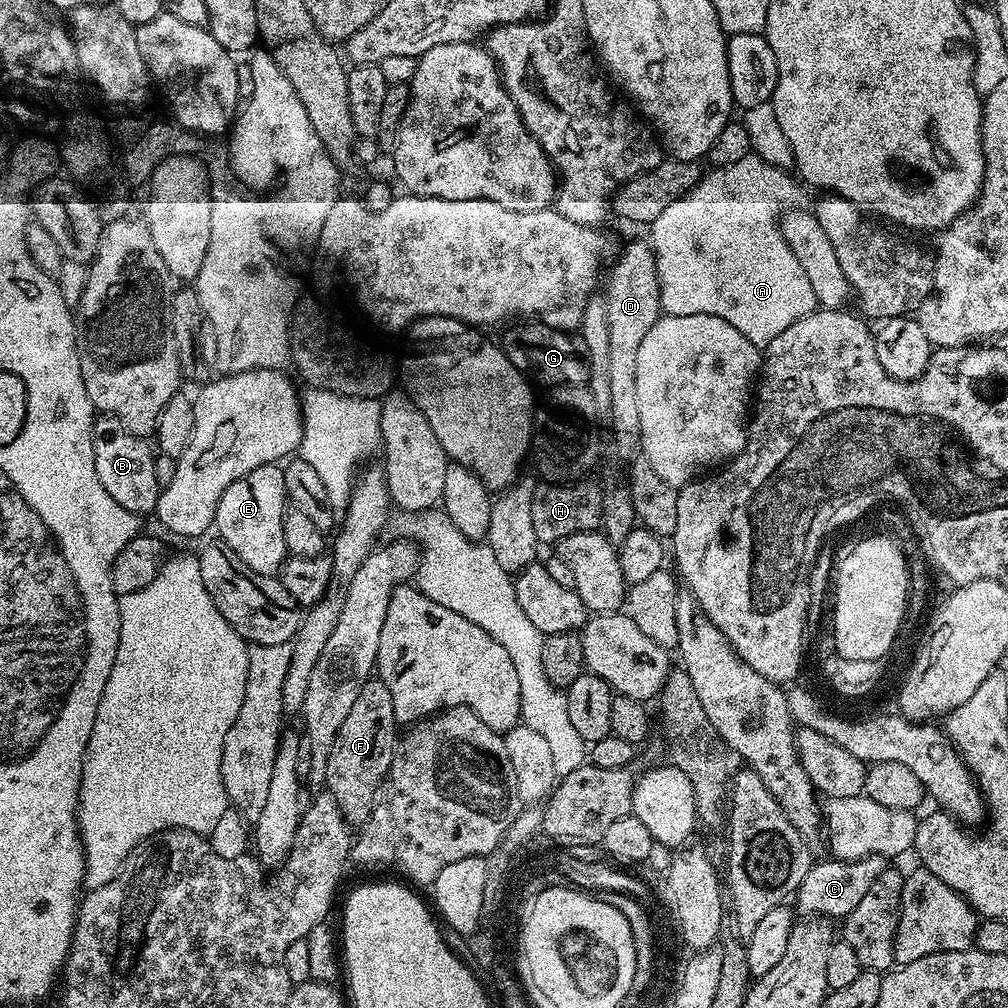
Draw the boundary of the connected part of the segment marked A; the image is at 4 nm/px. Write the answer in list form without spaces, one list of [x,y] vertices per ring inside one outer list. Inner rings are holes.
[[[726,168],[705,171],[685,196],[678,198],[678,202],[670,202],[650,225],[650,243],[658,266],[660,306],[670,316],[710,314],[722,318],[722,322],[730,322],[742,338],[757,346],[766,346],[774,342],[786,326],[794,326],[798,318],[806,318],[817,307],[806,270],[798,266],[798,258],[790,246],[786,246],[778,223],[782,212],[780,204],[793,203],[797,181],[792,181],[784,172],[776,172],[773,181],[765,184],[752,180],[748,185],[736,185],[728,184],[728,176],[730,172]]]

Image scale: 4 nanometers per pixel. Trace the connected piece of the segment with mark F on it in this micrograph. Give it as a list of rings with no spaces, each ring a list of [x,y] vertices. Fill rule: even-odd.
[[[379,678],[368,680],[354,701],[350,714],[346,714],[346,722],[342,722],[342,730],[338,730],[334,746],[330,746],[330,758],[326,758],[326,774],[322,781],[350,826],[359,826],[370,818],[373,806],[378,803],[376,791],[383,780],[385,783],[389,779],[397,743],[398,725],[390,690],[386,690]]]

